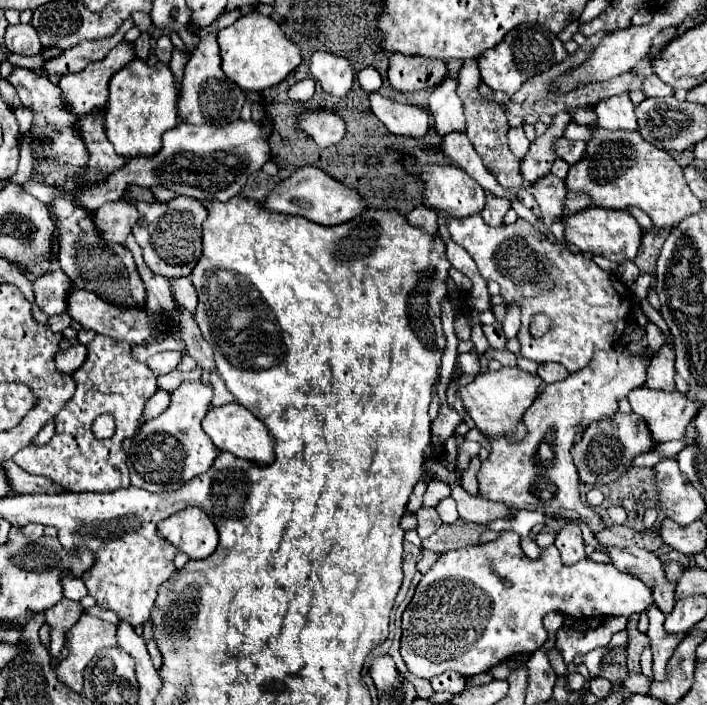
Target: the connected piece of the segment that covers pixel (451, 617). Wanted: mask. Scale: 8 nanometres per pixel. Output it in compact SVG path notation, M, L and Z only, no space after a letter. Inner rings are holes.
M500 532L500 536L484 546L466 546L466 548L458 548L458 550L448 550L444 552L436 562L434 566L422 576L420 584L416 586L416 592L408 604L408 608L404 610L404 616L402 616L402 642L400 642L400 652L402 652L402 658L406 660L408 668L412 674L420 676L420 678L434 678L438 674L444 674L448 670L454 670L454 672L460 672L462 676L476 676L480 672L488 672L490 668L498 666L500 662L504 660L510 660L512 656L516 654L532 654L536 652L548 638L548 632L544 630L542 626L542 616L548 614L548 612L560 612L562 616L570 616L570 618L580 618L580 620L588 620L588 618L606 618L606 616L630 616L634 612L644 612L646 606L652 604L652 592L648 592L648 586L646 584L640 584L640 580L636 580L634 576L628 576L620 570L616 570L612 564L596 564L588 558L576 562L576 564L564 564L562 558L560 558L560 552L556 546L548 546L548 548L542 548L542 554L540 558L532 560L524 554L522 546L520 546L520 536L516 532Z

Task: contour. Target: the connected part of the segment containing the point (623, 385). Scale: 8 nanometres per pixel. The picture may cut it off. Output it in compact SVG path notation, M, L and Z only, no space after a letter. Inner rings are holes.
M610 348L596 352L588 368L568 374L568 378L560 382L548 384L524 414L524 424L528 428L524 440L510 442L506 436L492 440L492 452L488 460L482 462L478 472L480 496L494 502L504 502L516 510L526 508L580 520L592 530L592 534L606 530L608 524L580 500L580 480L570 450L576 436L582 434L590 422L612 418L618 412L618 400L626 398L630 390L646 382L646 370L654 356L656 352L650 348L644 348L642 352Z

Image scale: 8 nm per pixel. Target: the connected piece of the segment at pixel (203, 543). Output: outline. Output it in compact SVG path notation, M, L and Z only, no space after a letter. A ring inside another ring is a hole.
M184 508L158 524L160 534L178 550L194 558L208 558L218 546L218 530L200 508Z

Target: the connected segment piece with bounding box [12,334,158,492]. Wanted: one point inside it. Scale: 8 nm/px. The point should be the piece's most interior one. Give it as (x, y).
(112, 381)

